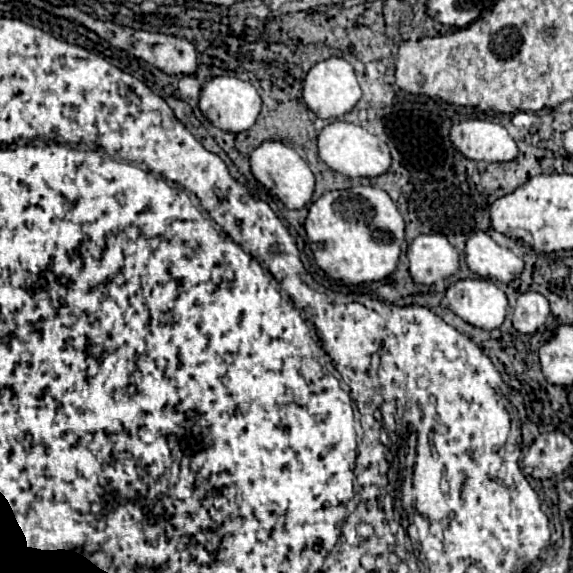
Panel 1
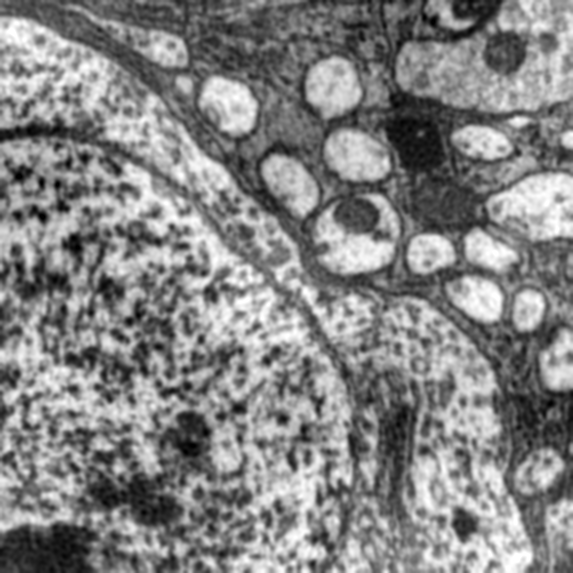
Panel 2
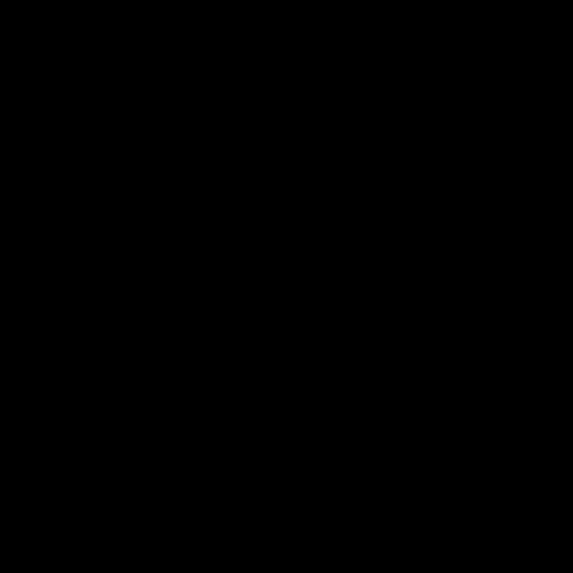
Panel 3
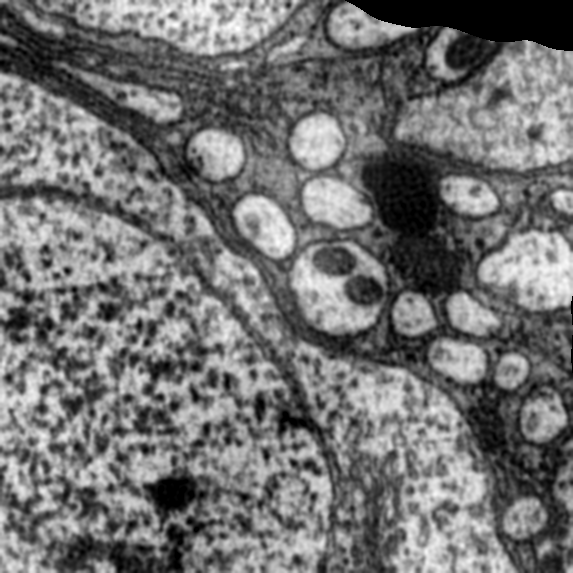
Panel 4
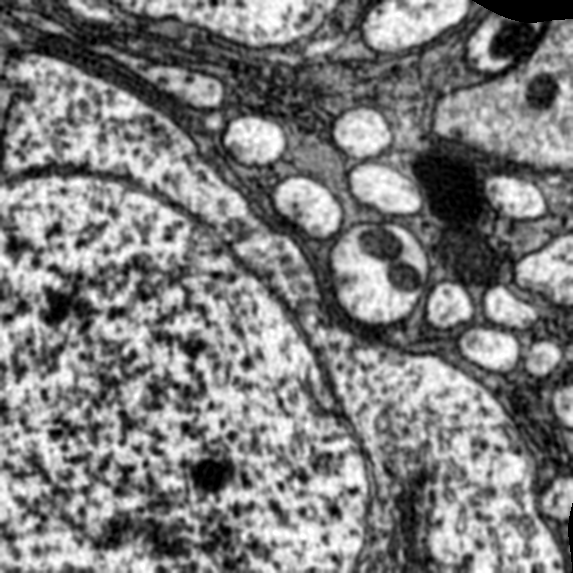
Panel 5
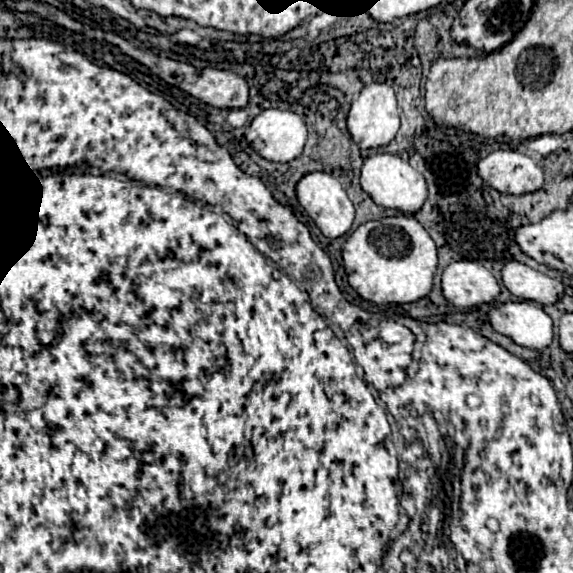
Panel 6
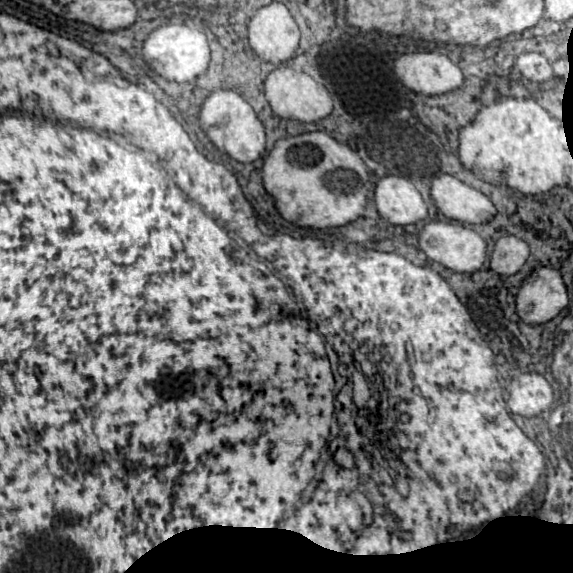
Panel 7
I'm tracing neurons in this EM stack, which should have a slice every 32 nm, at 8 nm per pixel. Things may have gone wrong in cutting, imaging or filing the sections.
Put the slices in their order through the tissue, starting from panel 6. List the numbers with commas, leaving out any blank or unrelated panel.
6, 2, 1, 5, 4, 7

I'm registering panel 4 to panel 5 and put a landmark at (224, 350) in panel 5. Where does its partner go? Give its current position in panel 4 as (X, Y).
(186, 371)

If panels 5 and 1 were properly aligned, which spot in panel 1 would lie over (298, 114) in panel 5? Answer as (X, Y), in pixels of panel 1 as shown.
(269, 71)

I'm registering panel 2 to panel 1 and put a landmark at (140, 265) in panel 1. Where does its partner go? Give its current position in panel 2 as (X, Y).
(140, 270)

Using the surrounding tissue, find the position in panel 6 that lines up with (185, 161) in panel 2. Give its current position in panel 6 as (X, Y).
(218, 182)

